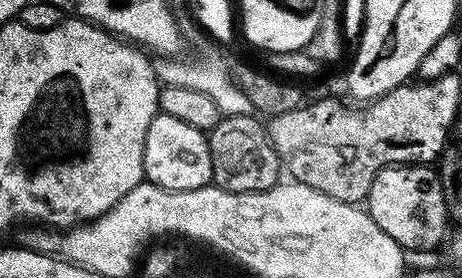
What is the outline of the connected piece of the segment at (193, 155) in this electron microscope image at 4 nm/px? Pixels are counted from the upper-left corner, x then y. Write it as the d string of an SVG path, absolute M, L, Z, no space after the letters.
M159 112L147 128L147 140L143 148L145 178L159 188L168 190L194 190L210 185L213 181L211 172L211 152L206 131L184 123L176 116Z

